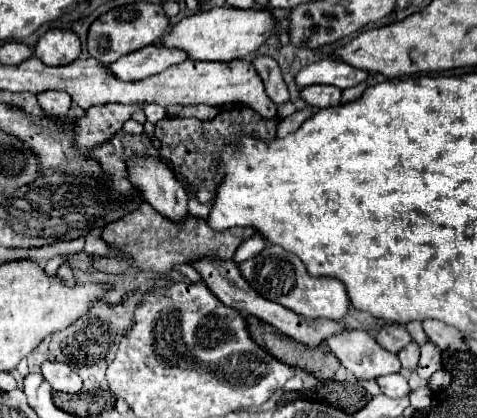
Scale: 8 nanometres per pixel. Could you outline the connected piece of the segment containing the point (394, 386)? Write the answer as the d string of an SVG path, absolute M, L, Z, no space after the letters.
M387 374L387 376L379 376L377 384L381 388L383 394L391 396L391 398L399 398L409 394L409 384L401 374Z

